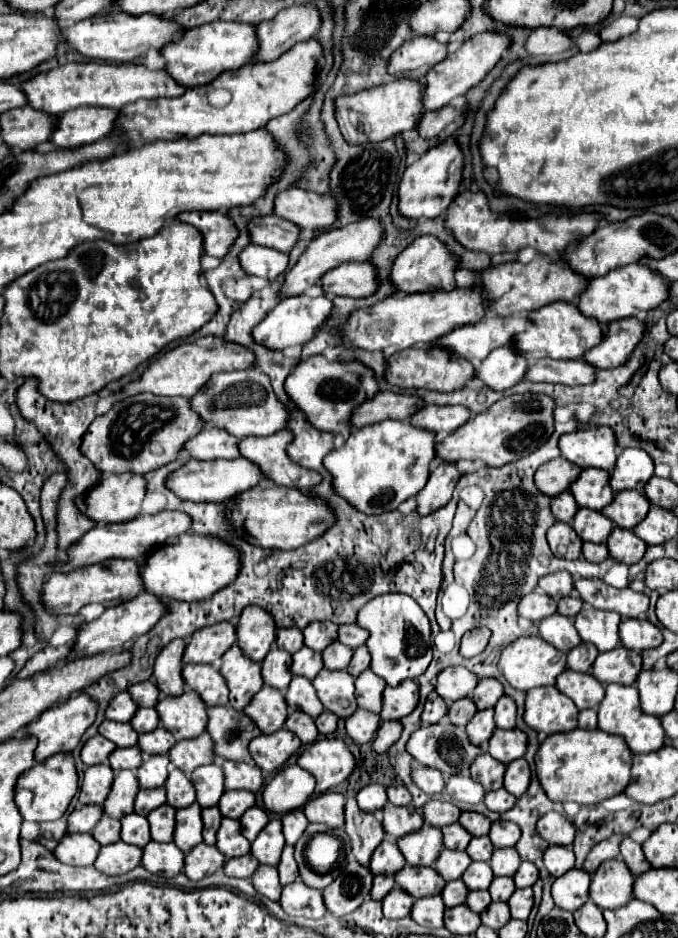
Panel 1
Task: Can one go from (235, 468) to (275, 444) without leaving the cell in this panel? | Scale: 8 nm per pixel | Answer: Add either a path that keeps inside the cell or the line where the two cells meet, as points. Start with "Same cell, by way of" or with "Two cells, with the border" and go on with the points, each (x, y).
Two cells, with the border (239, 455), (242, 458), (250, 459), (250, 462), (256, 463), (262, 474), (265, 474), (266, 478), (270, 479), (270, 483)

